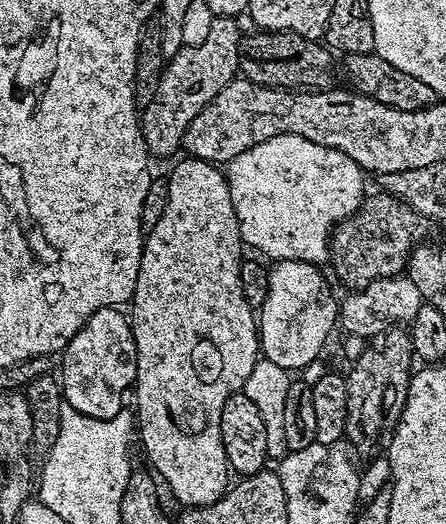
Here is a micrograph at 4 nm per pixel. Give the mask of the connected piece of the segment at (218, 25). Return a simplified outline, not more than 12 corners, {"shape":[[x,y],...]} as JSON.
{"shape":[[238,21],[183,45],[140,113],[151,158],[170,157],[238,73]]}

